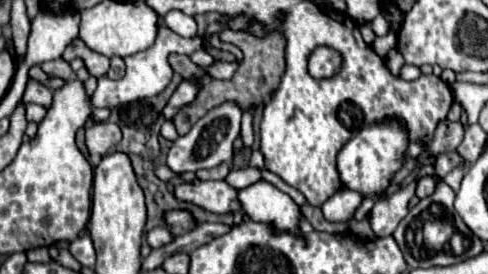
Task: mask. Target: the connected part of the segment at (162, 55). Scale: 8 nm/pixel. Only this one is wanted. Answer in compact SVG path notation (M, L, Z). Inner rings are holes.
M161 26L159 36L157 36L157 40L155 40L155 44L151 48L125 58L127 72L125 72L125 76L119 82L111 80L107 76L99 78L97 90L91 96L93 106L97 106L97 108L105 108L105 106L113 108L113 106L119 106L119 104L129 104L129 102L135 102L135 100L159 94L171 82L171 76L173 76L173 70L169 66L169 54L177 52L177 54L191 56L195 50L205 50L205 42L209 42L209 38L199 36L199 34L193 36L193 38L183 38L183 36L175 34L173 30L169 30L167 26Z

